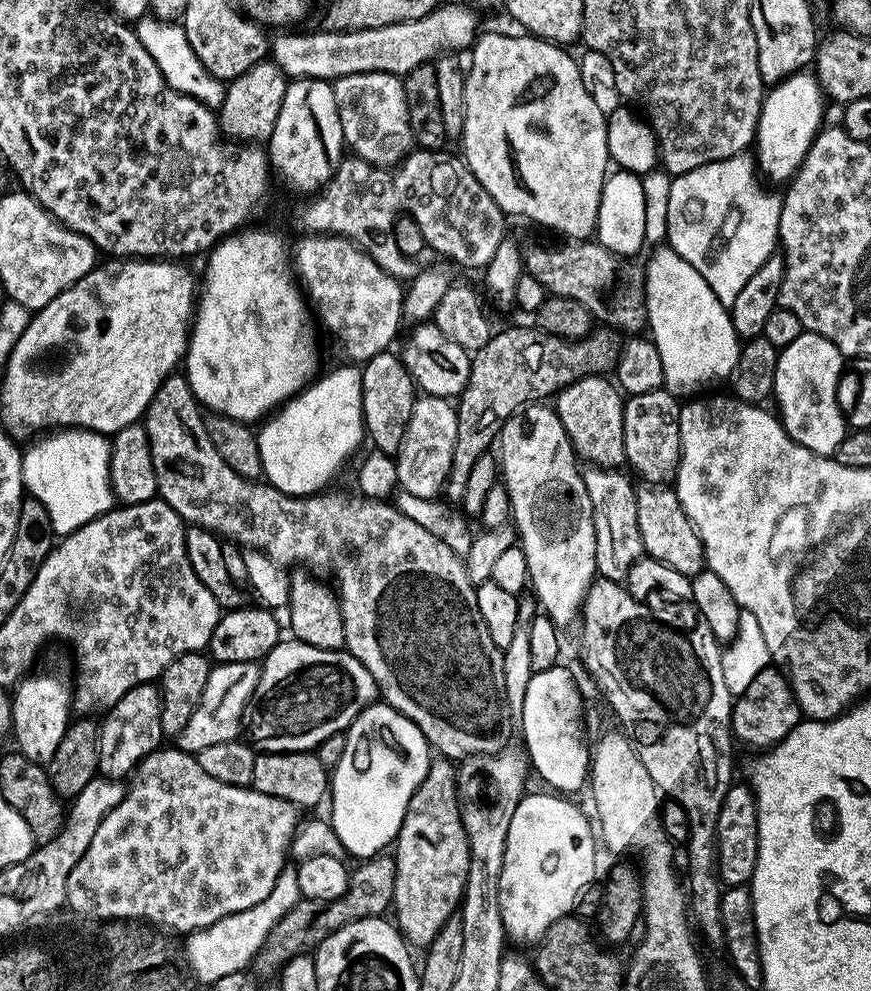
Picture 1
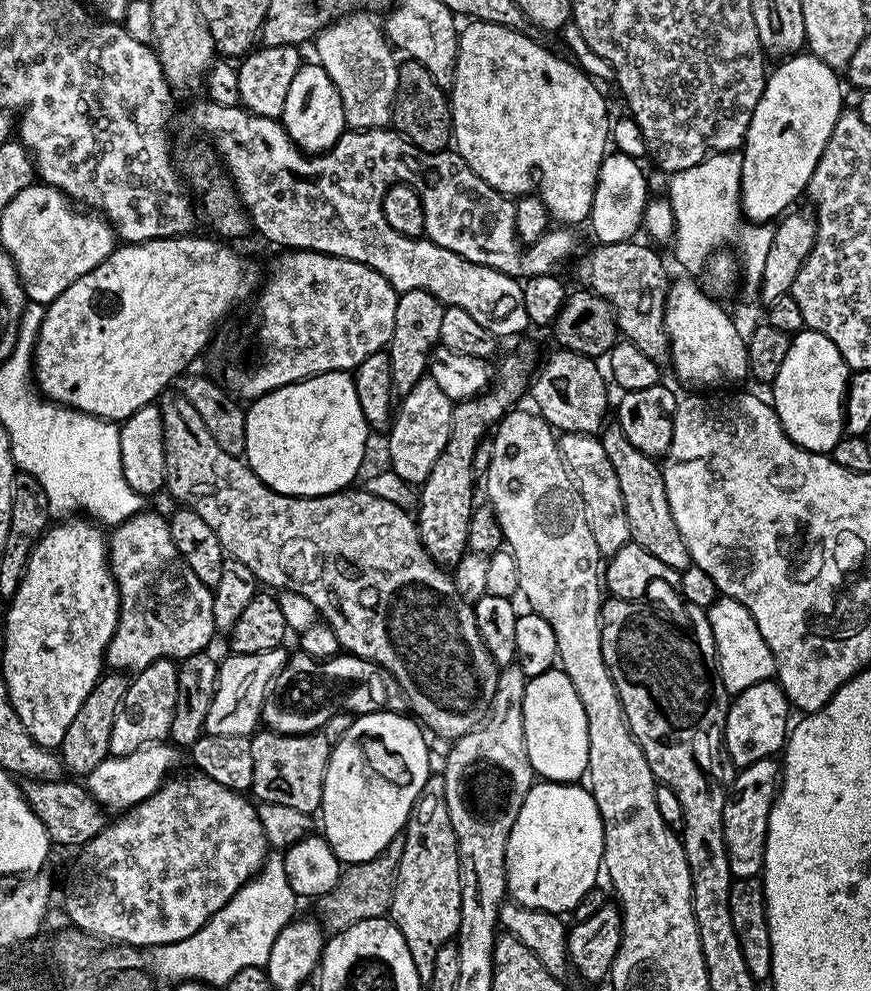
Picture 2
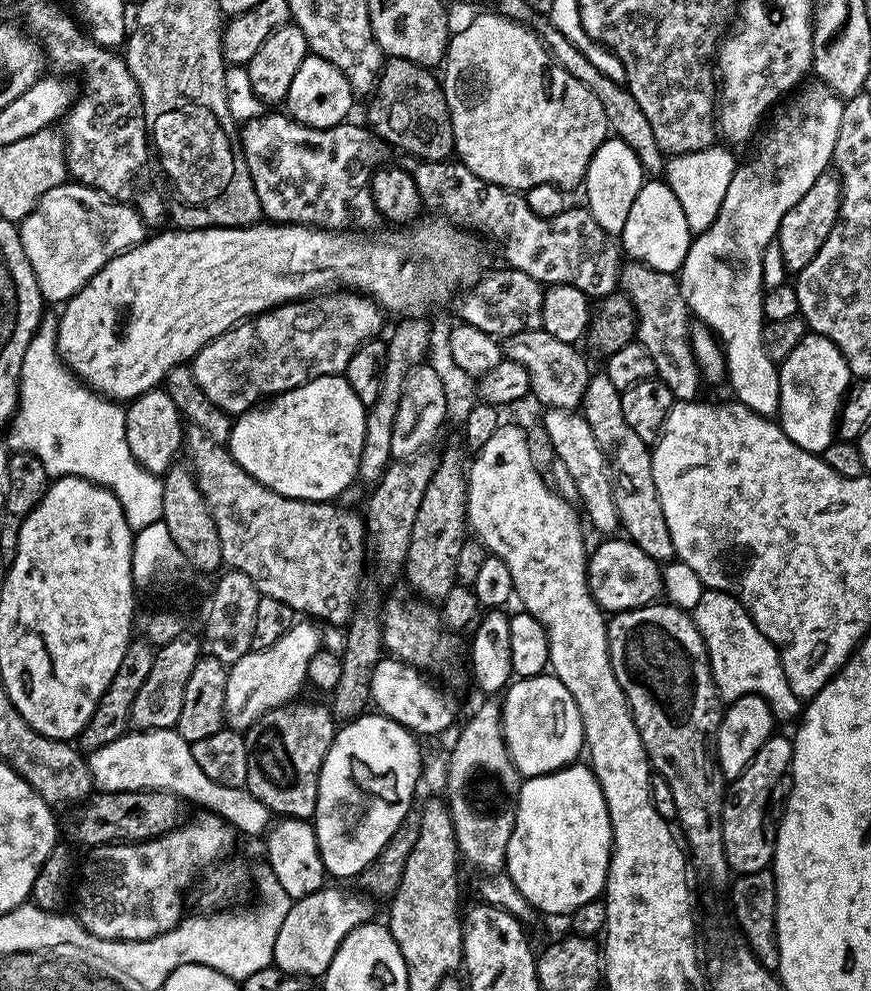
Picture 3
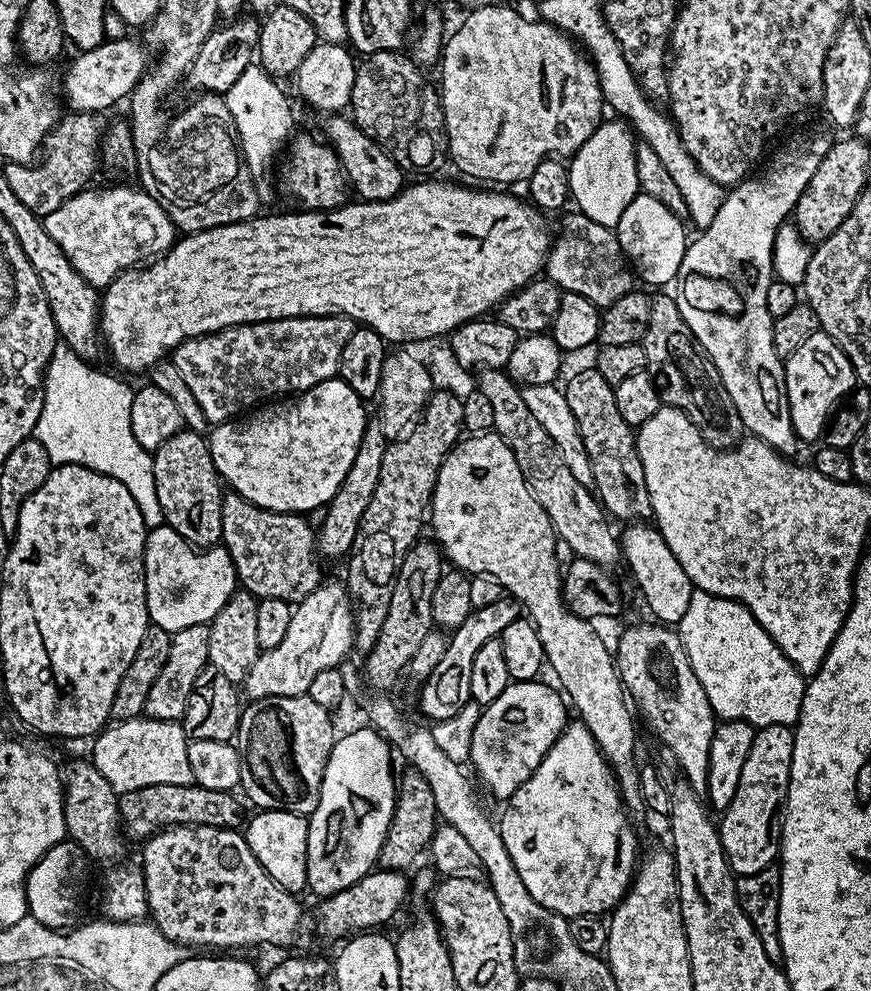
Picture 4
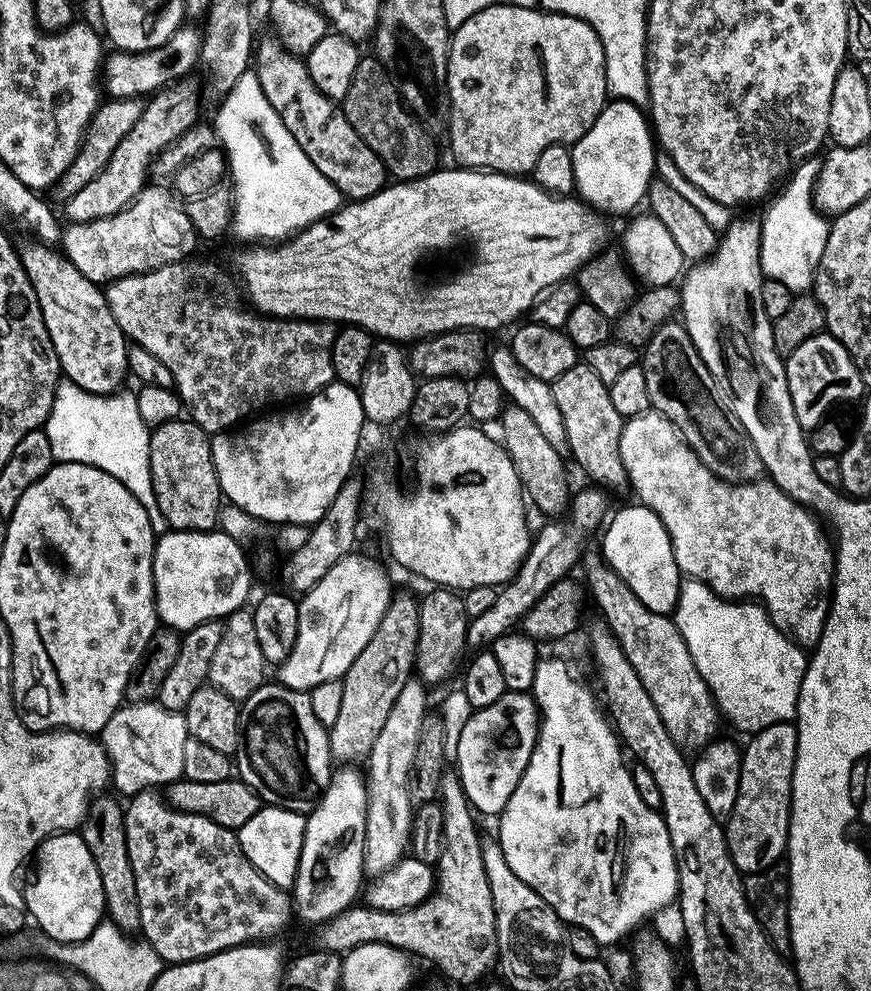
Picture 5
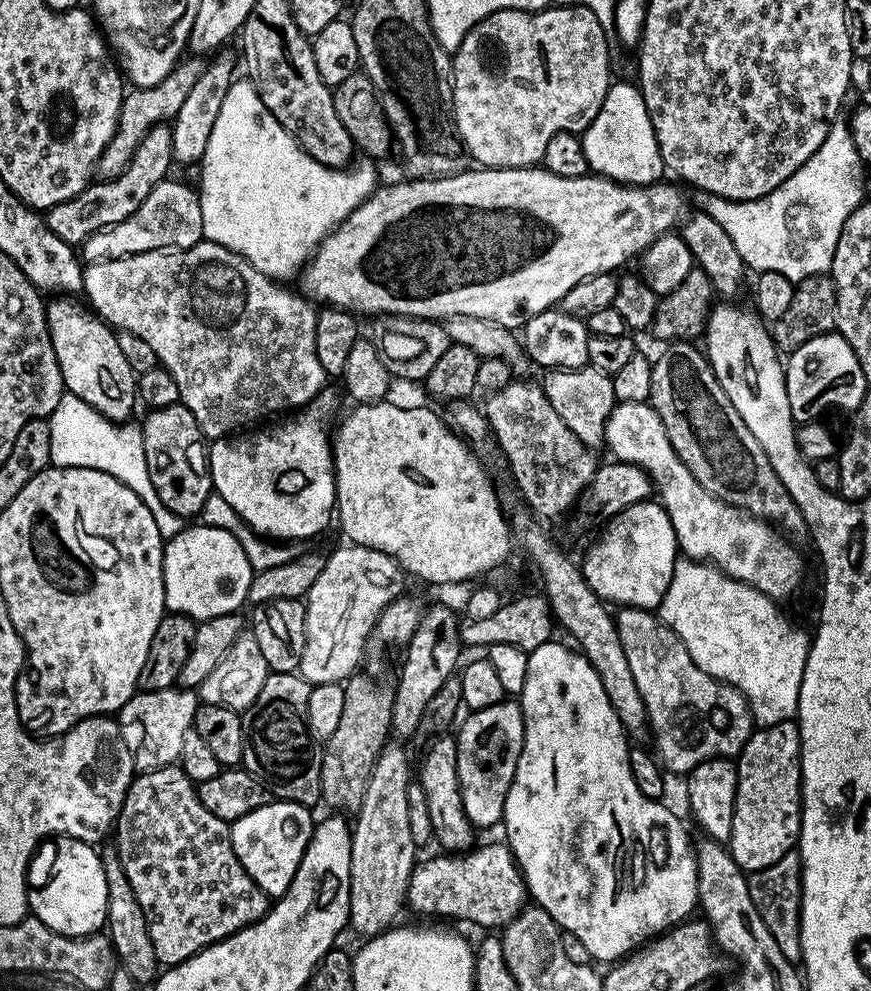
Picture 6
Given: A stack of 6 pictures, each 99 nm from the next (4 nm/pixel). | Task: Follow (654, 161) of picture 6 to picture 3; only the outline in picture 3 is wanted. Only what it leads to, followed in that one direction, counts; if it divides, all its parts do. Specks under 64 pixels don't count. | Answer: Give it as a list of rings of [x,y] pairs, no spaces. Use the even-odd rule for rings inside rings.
[[[615,138],[603,140],[590,158],[590,166],[586,170],[582,181],[588,213],[602,226],[602,230],[613,234],[620,234],[629,215],[630,206],[634,203],[635,195],[646,181],[644,168],[638,162],[634,150],[626,146],[626,142]]]

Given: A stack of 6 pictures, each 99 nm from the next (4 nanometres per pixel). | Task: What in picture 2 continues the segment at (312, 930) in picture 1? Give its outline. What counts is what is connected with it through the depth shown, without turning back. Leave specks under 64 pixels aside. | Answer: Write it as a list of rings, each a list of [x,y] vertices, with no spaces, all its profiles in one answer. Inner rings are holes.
[[[403,835],[396,836],[370,862],[349,864],[341,871],[340,880],[325,896],[315,901],[319,923],[329,933],[335,934],[354,926],[363,920],[387,917],[392,911],[392,899],[396,889],[396,875],[398,866],[402,862],[404,849]]]

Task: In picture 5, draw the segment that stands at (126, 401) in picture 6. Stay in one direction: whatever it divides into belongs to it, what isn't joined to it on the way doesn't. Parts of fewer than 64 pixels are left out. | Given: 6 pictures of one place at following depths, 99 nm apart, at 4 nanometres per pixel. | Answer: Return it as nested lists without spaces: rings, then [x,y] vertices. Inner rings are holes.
[[[35,238],[19,245],[20,261],[34,286],[42,320],[46,322],[50,341],[57,351],[60,371],[82,390],[99,396],[110,396],[121,387],[129,375],[128,350],[130,341],[110,314],[104,288],[94,283],[78,266],[69,262],[63,251]]]

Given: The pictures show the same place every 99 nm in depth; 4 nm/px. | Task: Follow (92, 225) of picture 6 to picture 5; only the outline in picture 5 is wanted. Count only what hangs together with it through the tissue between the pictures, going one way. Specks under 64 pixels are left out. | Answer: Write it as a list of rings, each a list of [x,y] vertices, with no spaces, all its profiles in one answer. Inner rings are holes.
[[[185,78],[162,88],[145,103],[138,122],[134,122],[130,134],[126,134],[126,138],[118,142],[118,150],[110,154],[110,162],[106,162],[98,178],[86,182],[86,186],[82,186],[78,194],[63,201],[62,208],[71,223],[85,224],[98,218],[110,218],[127,204],[131,204],[134,197],[145,188],[149,183],[148,167],[151,166],[152,159],[164,147],[176,144],[180,137],[197,123],[196,107],[200,104],[200,96],[190,81],[191,79]]]

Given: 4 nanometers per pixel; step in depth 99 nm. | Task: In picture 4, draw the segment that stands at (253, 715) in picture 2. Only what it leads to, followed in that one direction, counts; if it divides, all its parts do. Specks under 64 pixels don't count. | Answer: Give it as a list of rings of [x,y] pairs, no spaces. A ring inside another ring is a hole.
[[[321,583],[295,605],[286,638],[273,648],[261,651],[242,682],[252,700],[267,696],[302,696],[322,670],[330,670],[349,659],[354,648],[354,601],[343,583]]]

